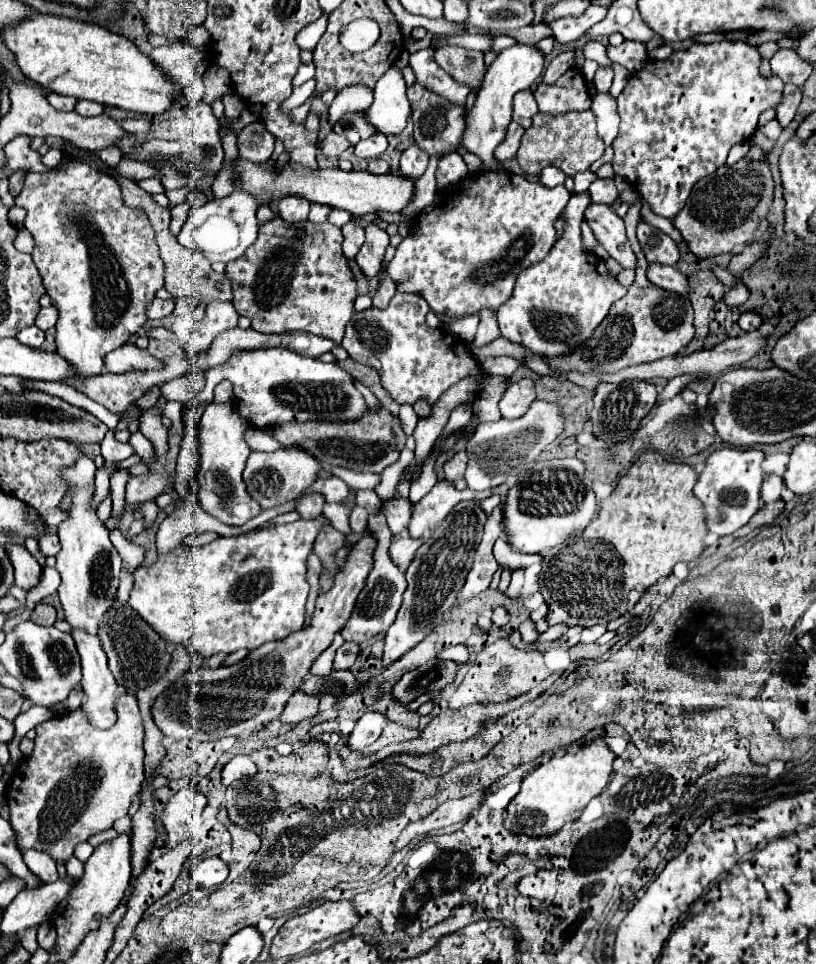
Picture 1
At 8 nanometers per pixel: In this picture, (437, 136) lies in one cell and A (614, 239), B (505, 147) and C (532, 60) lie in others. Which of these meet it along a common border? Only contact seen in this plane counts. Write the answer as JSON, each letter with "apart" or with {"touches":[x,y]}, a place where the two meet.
{"A":"apart","B":"apart","C":{"touches":[463,132]}}

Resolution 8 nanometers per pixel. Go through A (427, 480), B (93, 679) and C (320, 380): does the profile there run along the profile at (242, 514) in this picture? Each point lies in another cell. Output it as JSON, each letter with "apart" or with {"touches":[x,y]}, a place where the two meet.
{"A":"apart","B":"apart","C":{"touches":[240,413]}}

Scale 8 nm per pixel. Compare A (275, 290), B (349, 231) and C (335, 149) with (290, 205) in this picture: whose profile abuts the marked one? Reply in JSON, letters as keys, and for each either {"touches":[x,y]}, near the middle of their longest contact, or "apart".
{"A":{"touches":[289,221]},"B":"apart","C":"apart"}

